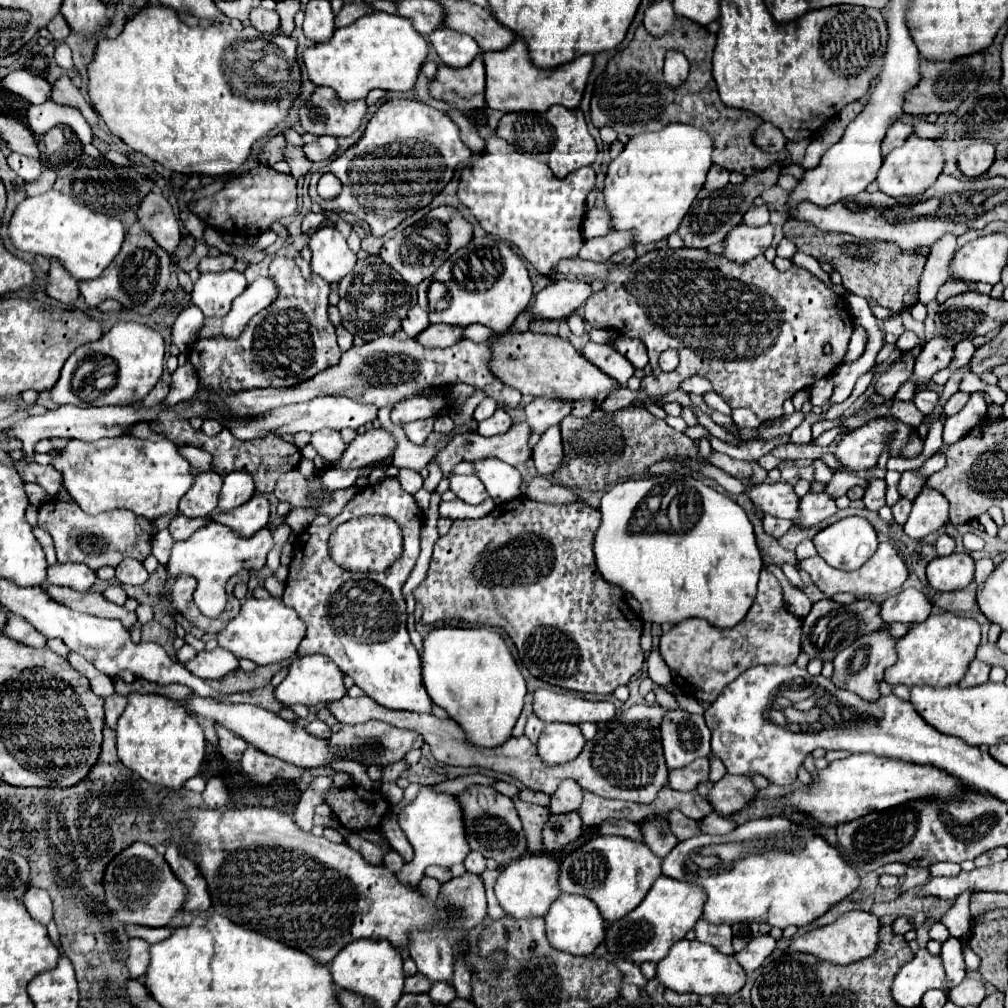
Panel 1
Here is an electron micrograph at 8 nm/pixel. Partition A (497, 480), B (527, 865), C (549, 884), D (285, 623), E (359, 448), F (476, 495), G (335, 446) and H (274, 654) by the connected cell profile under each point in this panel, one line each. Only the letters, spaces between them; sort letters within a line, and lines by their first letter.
A
B C
D H
E
F
G

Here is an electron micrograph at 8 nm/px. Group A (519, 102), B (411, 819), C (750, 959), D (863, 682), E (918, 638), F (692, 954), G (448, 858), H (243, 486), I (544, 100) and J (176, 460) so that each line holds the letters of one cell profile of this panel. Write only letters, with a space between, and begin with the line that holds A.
A I
B G
C
D
E
F
H
J

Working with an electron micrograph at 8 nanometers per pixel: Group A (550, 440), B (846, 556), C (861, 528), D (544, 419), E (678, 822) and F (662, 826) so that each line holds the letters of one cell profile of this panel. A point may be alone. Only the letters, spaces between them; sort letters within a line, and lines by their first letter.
A
B C
D
E
F

